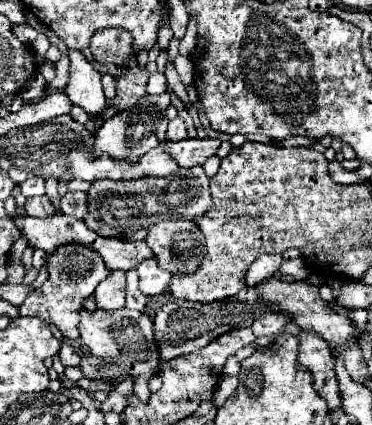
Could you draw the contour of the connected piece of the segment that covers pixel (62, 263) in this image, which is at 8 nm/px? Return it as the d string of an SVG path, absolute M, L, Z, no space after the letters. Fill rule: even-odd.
M63 245L63 249L55 249L55 253L49 255L47 281L29 293L29 297L19 307L19 313L53 323L61 329L65 339L75 341L79 339L79 309L83 309L83 301L95 293L95 287L107 275L111 275L111 271L99 253L87 249L85 245Z

